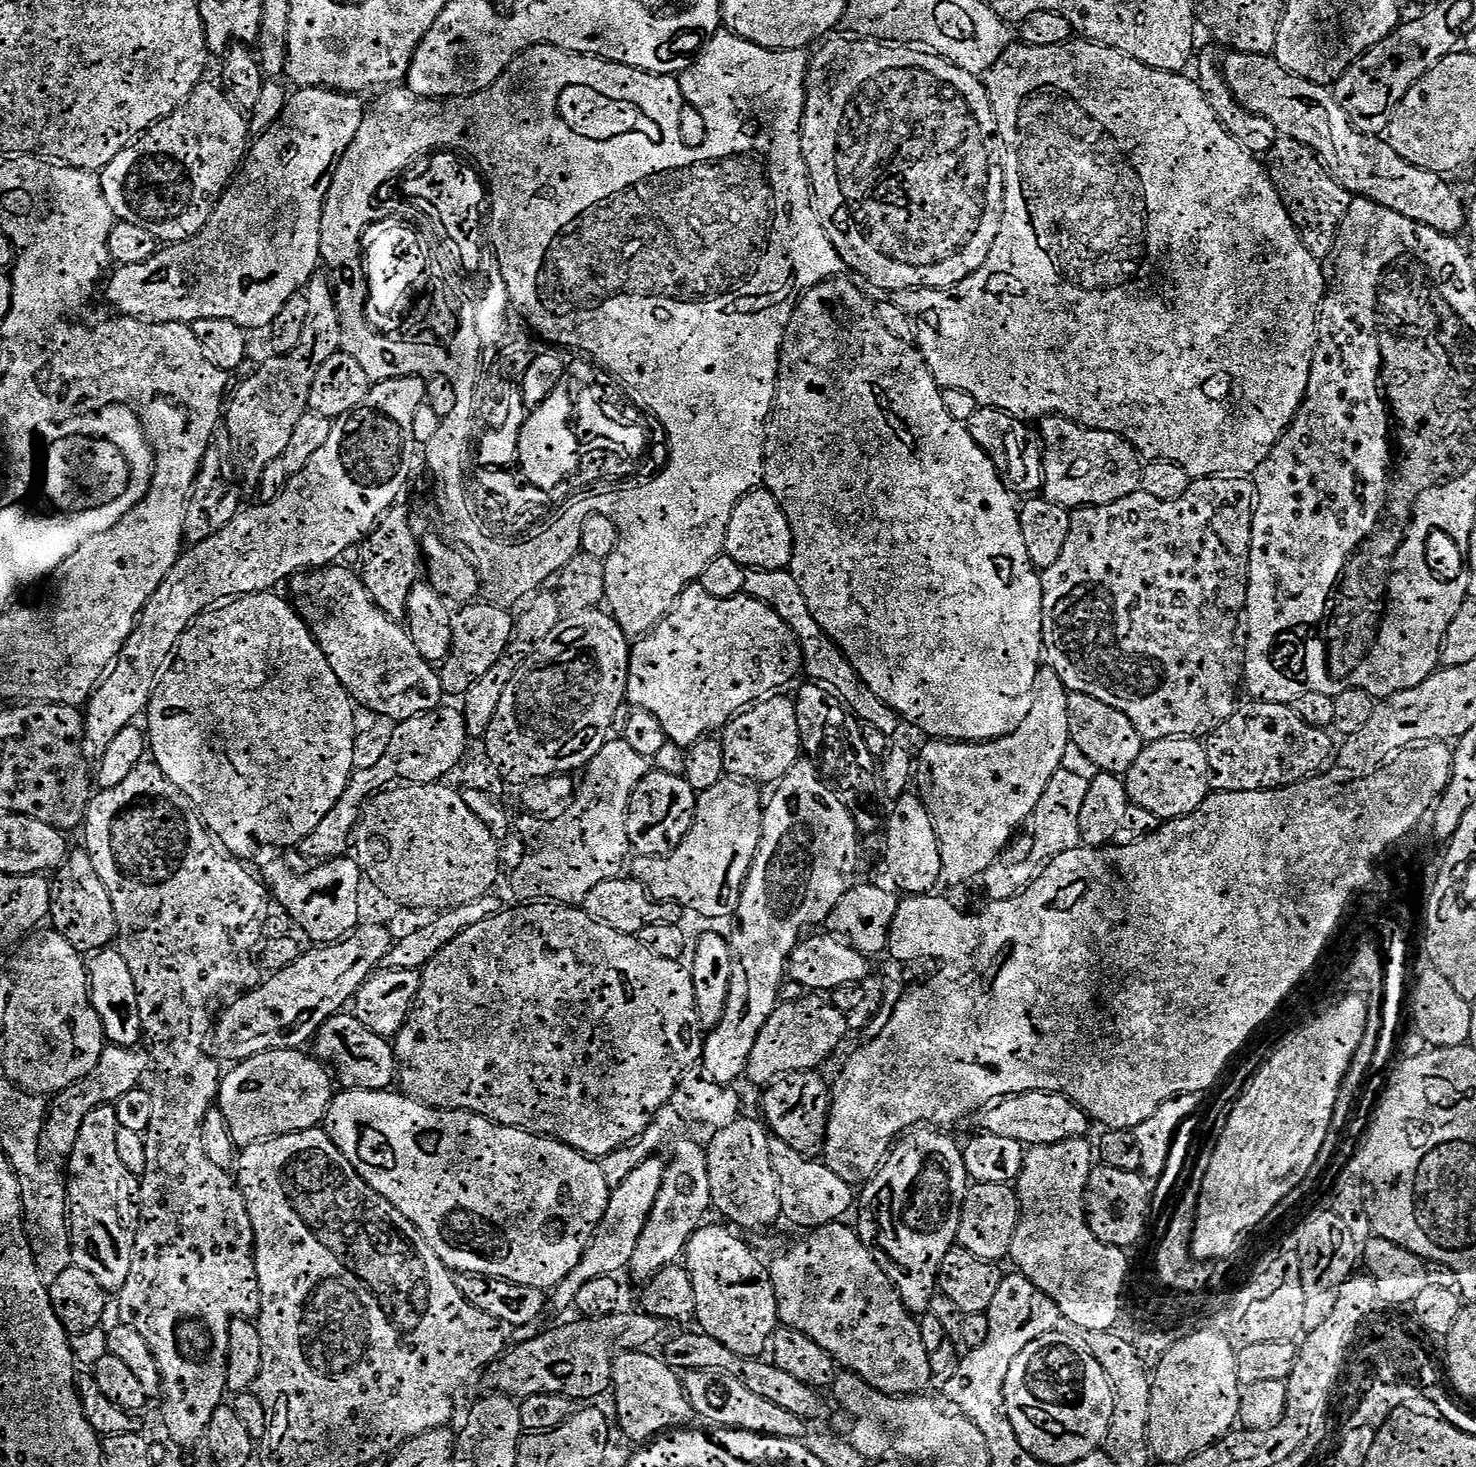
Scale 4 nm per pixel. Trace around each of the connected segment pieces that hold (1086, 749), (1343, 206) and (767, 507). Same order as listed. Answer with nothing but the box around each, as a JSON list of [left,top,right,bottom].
[[1066,691,1138,774],[1270,138,1354,262],[722,488,792,570]]

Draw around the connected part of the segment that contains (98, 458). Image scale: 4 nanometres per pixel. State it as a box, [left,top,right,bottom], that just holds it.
[38,436,128,510]

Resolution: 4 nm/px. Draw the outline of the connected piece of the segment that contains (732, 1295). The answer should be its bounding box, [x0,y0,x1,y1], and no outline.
[682,1218,774,1352]

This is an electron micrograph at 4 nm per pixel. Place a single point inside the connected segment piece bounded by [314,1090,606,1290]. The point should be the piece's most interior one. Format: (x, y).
(501, 1202)

